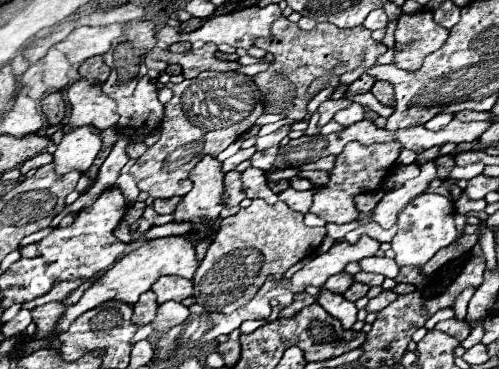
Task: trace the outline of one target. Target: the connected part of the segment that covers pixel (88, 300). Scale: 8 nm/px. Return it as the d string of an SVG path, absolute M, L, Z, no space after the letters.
M184 235L152 239L152 241L144 243L144 245L140 245L138 249L134 249L132 253L124 255L116 265L112 265L108 271L104 271L102 277L98 277L90 289L84 291L82 299L76 305L66 307L62 317L56 323L54 333L48 339L54 339L58 333L64 333L76 317L80 317L82 313L86 313L90 309L100 307L106 301L122 301L122 303L134 305L138 301L138 297L144 291L148 291L152 287L152 283L156 283L162 275L177 275L178 277L184 277L184 279L192 279L194 271L198 269L198 265L200 265L200 261L196 257L192 239L188 239Z

